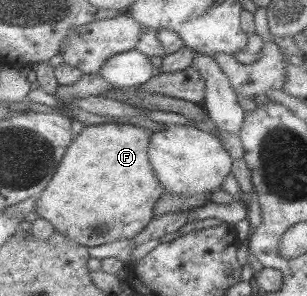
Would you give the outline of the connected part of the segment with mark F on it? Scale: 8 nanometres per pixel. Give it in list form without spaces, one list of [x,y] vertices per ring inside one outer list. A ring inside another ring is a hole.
[[[120,120],[85,126],[67,149],[52,182],[38,195],[35,207],[38,217],[47,220],[54,231],[88,247],[136,237],[154,219],[156,204],[165,193],[149,155],[153,133],[144,131],[142,123],[140,128],[137,122]]]

